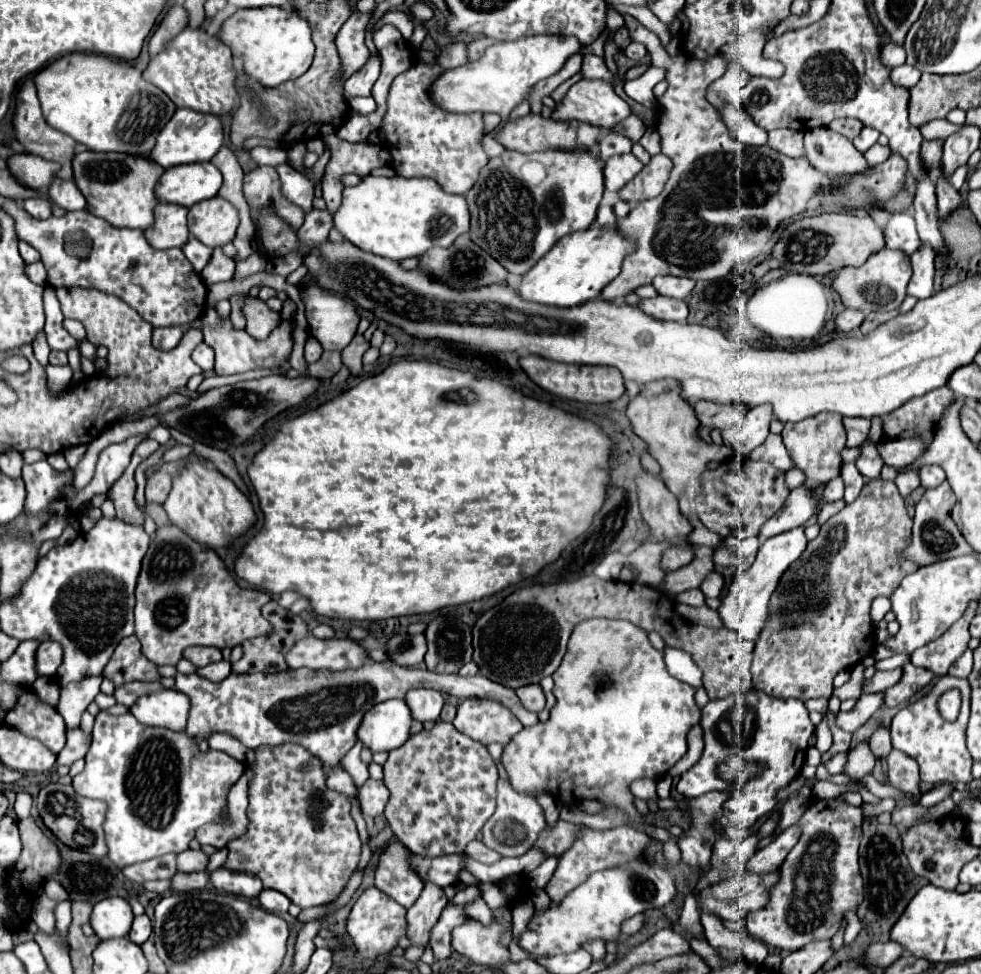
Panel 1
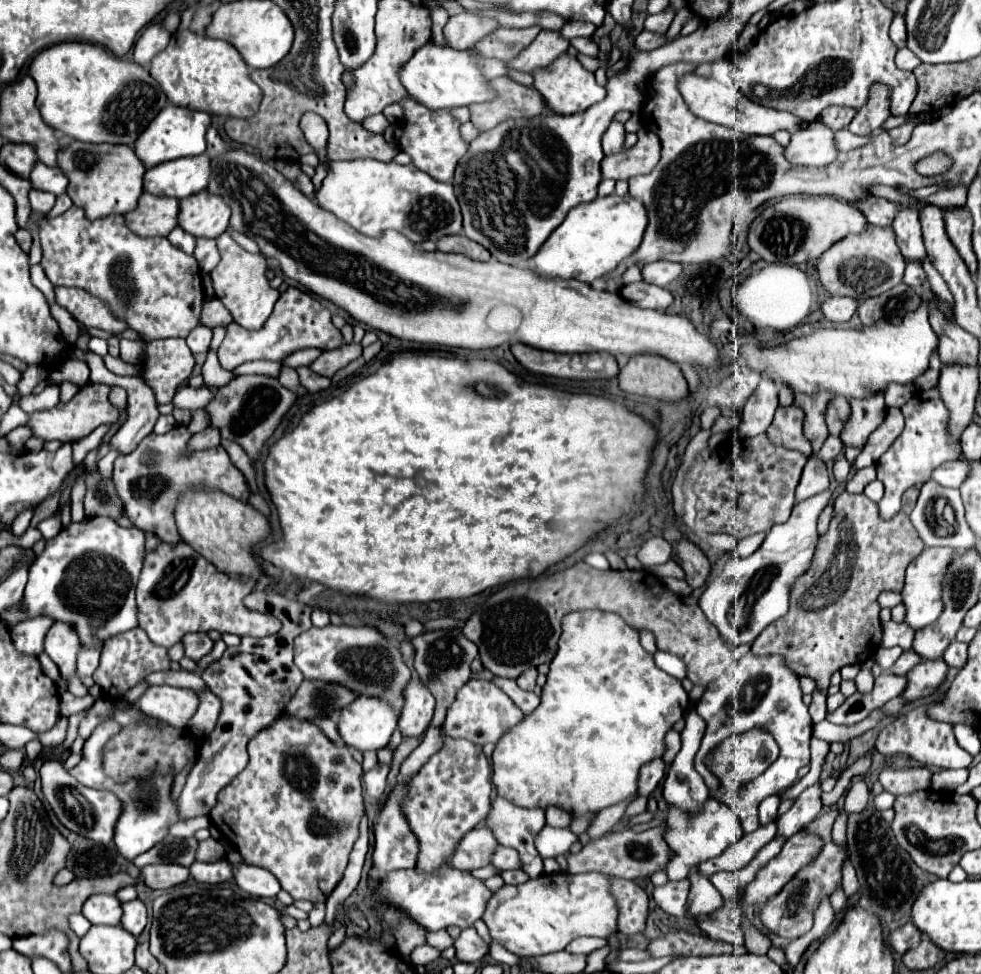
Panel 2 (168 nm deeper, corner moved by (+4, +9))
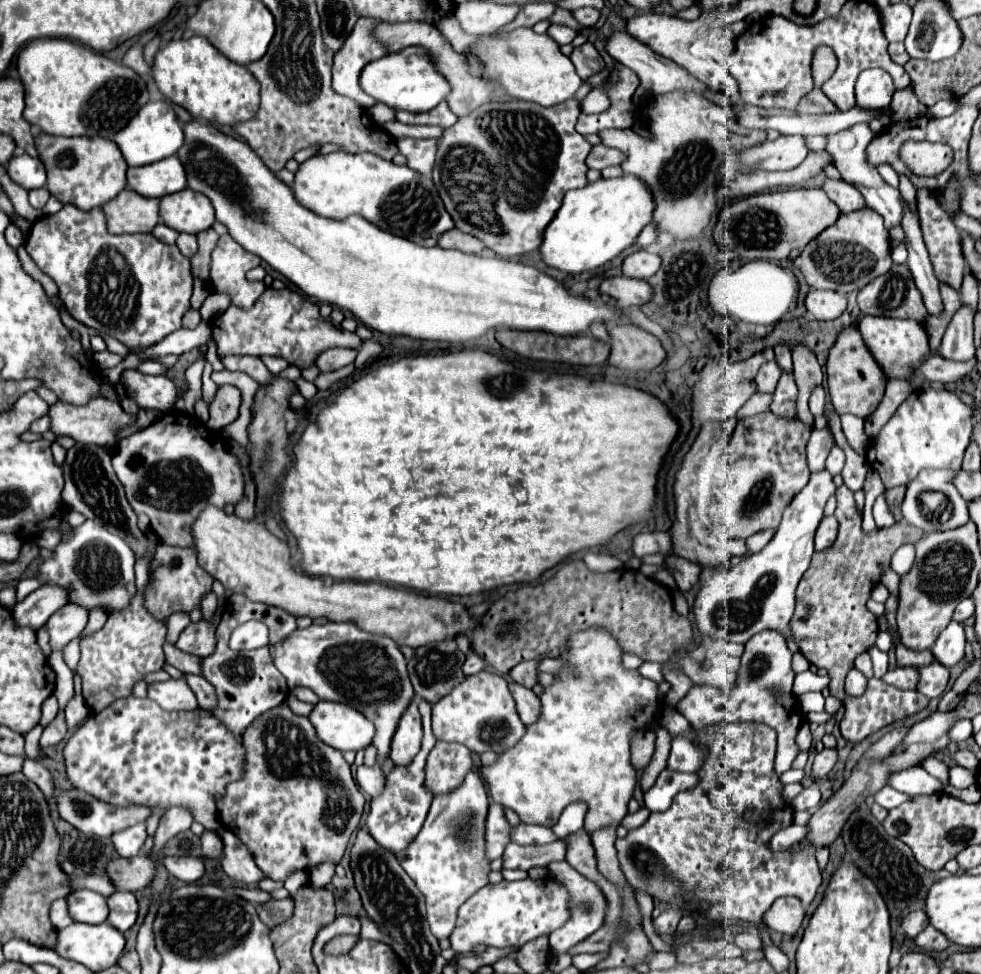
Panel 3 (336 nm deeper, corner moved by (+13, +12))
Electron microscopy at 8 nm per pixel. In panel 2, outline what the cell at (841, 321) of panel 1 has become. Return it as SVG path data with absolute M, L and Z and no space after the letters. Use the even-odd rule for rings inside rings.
M831 296L823 302L821 310L831 322L847 322L857 310L857 300L847 296Z

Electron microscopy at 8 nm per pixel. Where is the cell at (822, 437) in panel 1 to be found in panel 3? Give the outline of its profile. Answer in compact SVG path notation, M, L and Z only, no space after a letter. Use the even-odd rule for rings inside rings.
M796 343L792 347L792 361L794 361L794 375L798 385L796 415L800 421L812 425L814 417L808 409L808 397L812 389L822 383L822 369L820 369L820 363L816 361L816 355L808 349L808 345L802 345L802 343Z

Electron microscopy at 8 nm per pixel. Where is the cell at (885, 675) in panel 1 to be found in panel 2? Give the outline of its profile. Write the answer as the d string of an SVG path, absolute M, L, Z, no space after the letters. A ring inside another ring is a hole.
M907 650L905 654L901 654L899 658L897 658L897 662L889 668L889 672L891 674L897 674L897 676L905 676L915 664L919 664L921 662L921 656L919 654L915 654L913 650Z

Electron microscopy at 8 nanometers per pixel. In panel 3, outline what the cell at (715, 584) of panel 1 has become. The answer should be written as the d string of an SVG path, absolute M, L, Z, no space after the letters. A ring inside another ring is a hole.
M668 557L666 565L672 569L676 585L682 593L690 591L698 583L698 577L700 577L700 571L702 571L700 565L692 563L688 559L682 559L682 557Z

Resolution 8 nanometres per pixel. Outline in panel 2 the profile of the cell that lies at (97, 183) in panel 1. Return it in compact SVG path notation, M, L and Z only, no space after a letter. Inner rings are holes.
M73 140L67 148L59 150L57 162L69 178L69 198L75 206L85 210L89 220L105 218L109 214L127 214L137 208L139 196L143 194L143 174L147 168L137 158L133 148Z

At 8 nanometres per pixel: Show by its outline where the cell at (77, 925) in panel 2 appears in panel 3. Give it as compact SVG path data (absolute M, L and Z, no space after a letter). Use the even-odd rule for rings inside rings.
M56 899L56 903L52 903L52 909L50 909L50 919L52 919L52 925L56 929L62 929L66 927L68 923L72 923L68 911L66 911L66 899Z

